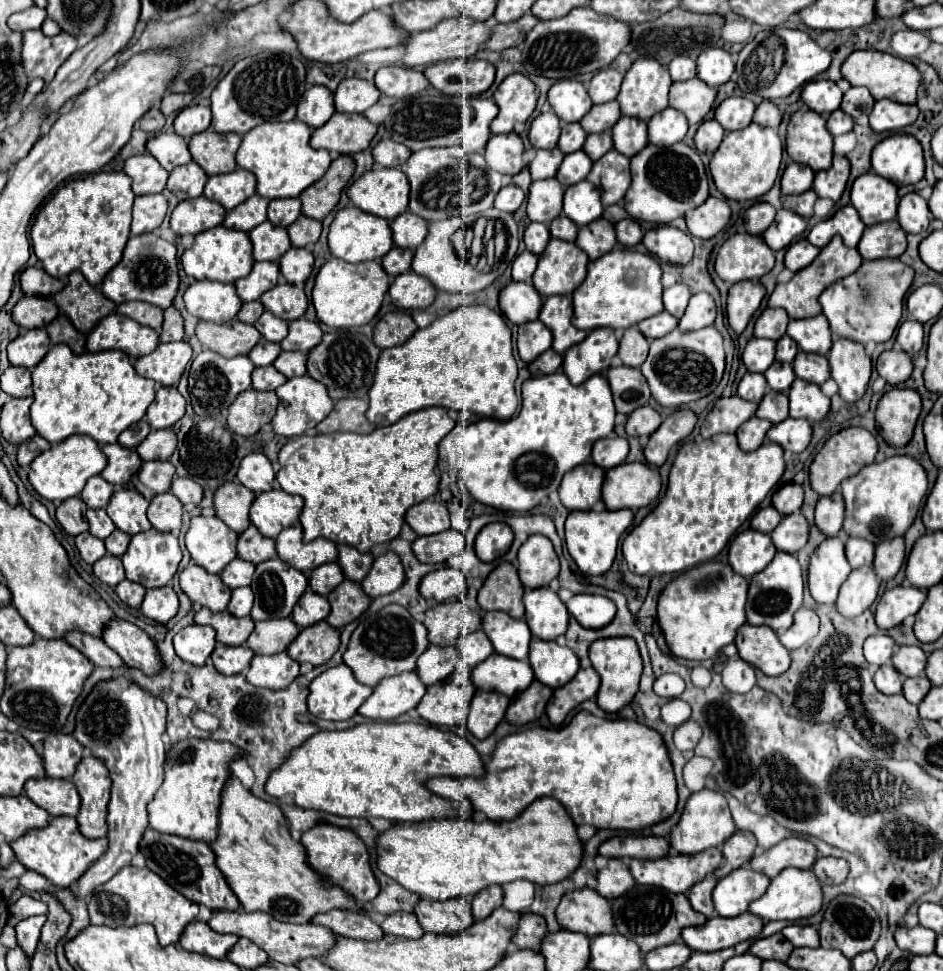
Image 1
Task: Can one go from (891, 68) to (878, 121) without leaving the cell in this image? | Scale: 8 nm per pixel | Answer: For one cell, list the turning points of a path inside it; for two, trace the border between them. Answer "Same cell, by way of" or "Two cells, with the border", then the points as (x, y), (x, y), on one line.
Two cells, with the border (875, 101), (888, 99), (893, 100), (894, 102), (900, 102), (900, 104), (917, 103)

